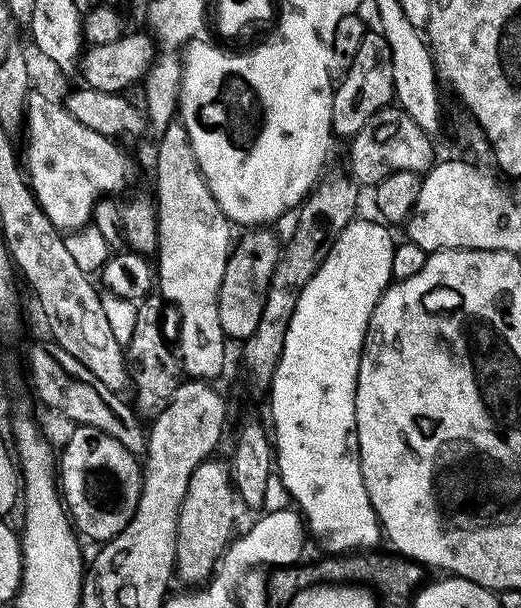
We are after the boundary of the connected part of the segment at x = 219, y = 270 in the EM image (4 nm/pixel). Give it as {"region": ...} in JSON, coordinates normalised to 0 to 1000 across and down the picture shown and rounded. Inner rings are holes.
{"region":[[[338,194],[319,214],[303,219],[305,245],[298,250],[298,316],[294,327],[305,359],[305,411],[301,416],[301,480],[344,512],[344,566],[340,584],[347,605],[361,620],[376,625],[411,627],[428,612],[436,592],[438,561],[424,543],[424,523],[417,523],[417,490],[424,464],[432,457],[432,438],[447,413],[447,370],[436,354],[417,339],[363,234],[363,220],[351,199]]]}

